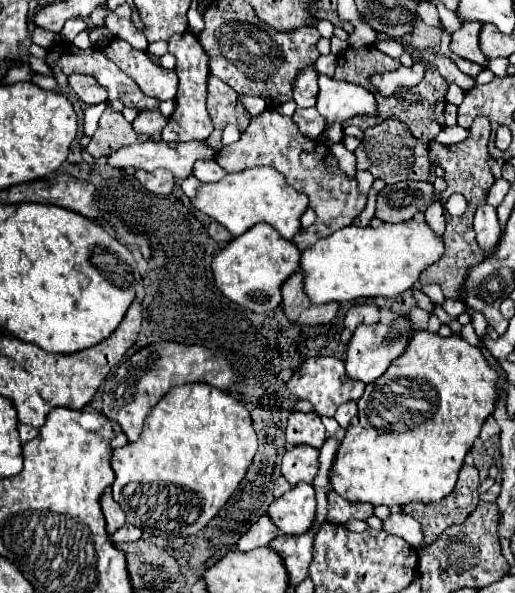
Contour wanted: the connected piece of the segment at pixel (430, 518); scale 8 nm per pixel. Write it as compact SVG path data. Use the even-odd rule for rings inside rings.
M464 465L460 469L454 491L436 503L408 503L402 505L402 513L414 517L422 525L422 545L416 551L426 549L446 527L462 523L478 505L478 469Z

